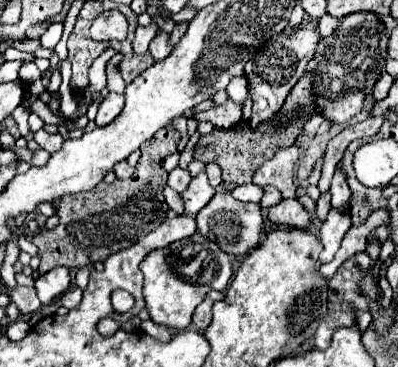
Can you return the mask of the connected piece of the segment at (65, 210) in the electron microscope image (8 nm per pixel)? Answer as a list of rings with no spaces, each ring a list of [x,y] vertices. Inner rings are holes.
[[[161,129],[151,141],[141,145],[141,159],[135,167],[135,173],[121,183],[105,183],[101,181],[95,189],[87,193],[67,195],[57,201],[59,209],[59,225],[43,235],[37,235],[33,243],[39,247],[41,267],[39,273],[47,273],[55,267],[81,269],[93,265],[95,261],[105,261],[109,253],[123,251],[135,245],[149,231],[157,229],[161,221],[167,217],[167,201],[163,197],[163,189],[167,185],[167,171],[163,169],[163,159],[177,151],[177,143],[181,141],[179,131]]]

